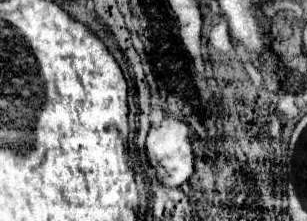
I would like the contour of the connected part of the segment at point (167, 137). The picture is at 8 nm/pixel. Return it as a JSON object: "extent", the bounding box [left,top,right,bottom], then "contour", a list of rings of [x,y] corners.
{"extent":[145,117,193,187],"contour":[[[165,117],[163,123],[149,131],[145,153],[149,163],[155,167],[157,181],[163,187],[181,187],[193,175],[193,149],[189,141],[189,127],[185,121],[175,117]]]}

